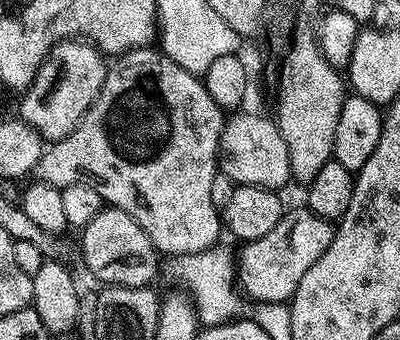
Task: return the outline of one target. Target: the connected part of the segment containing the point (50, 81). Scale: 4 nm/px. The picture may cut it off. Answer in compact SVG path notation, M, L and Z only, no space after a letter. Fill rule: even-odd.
M62 39L49 50L35 79L20 94L20 120L27 122L49 143L62 141L80 123L99 95L107 72L106 58L96 45L85 39Z

